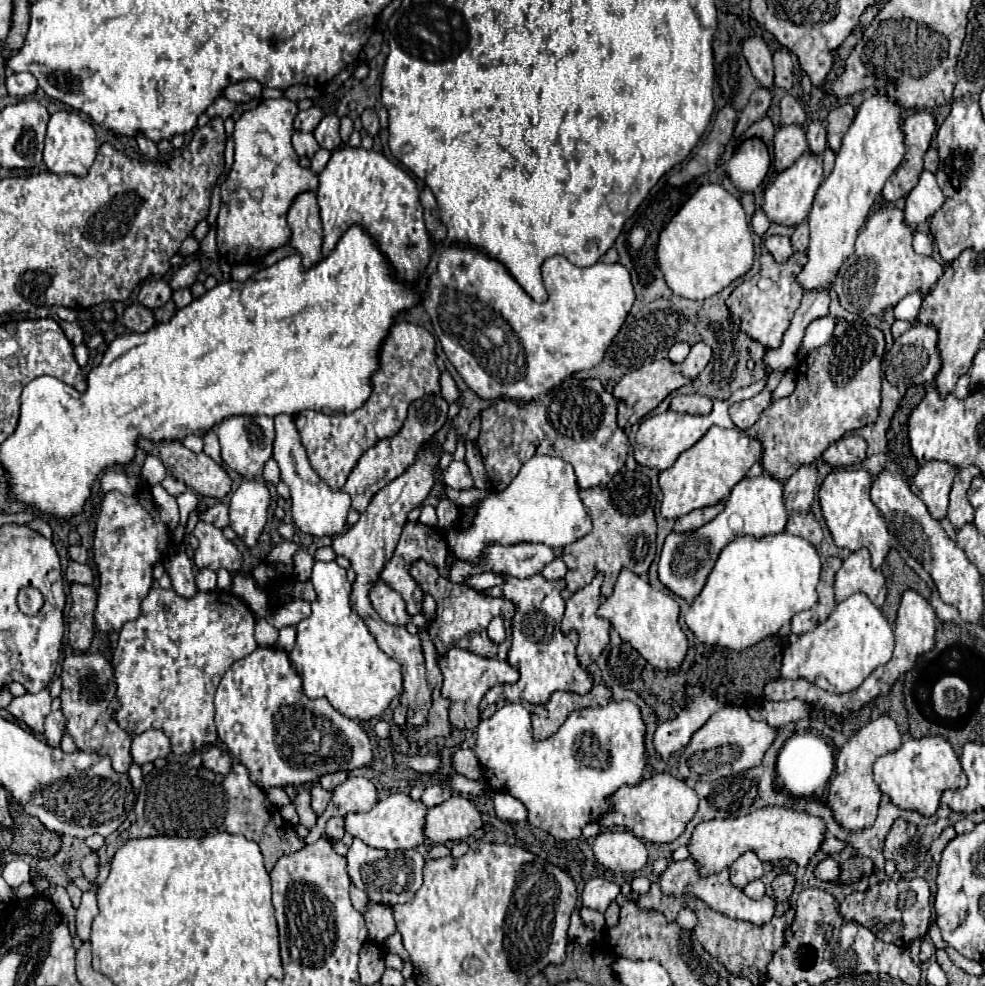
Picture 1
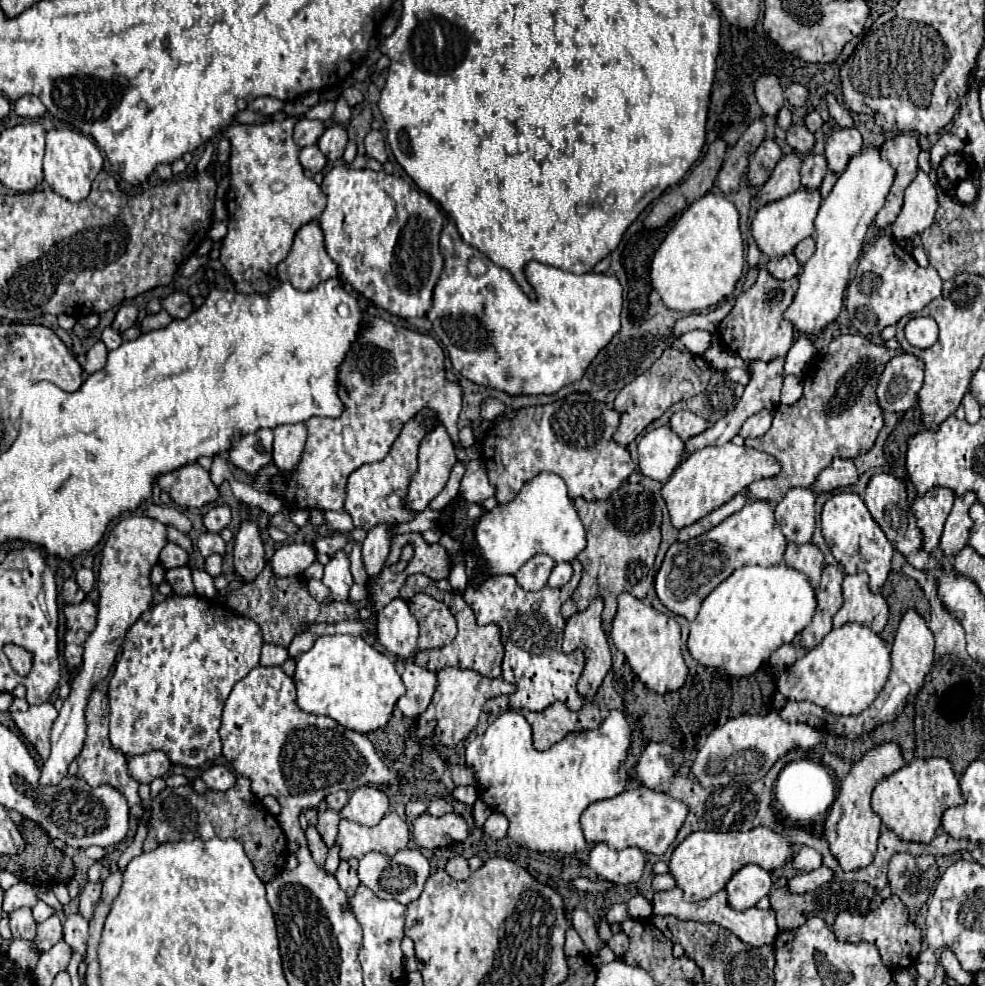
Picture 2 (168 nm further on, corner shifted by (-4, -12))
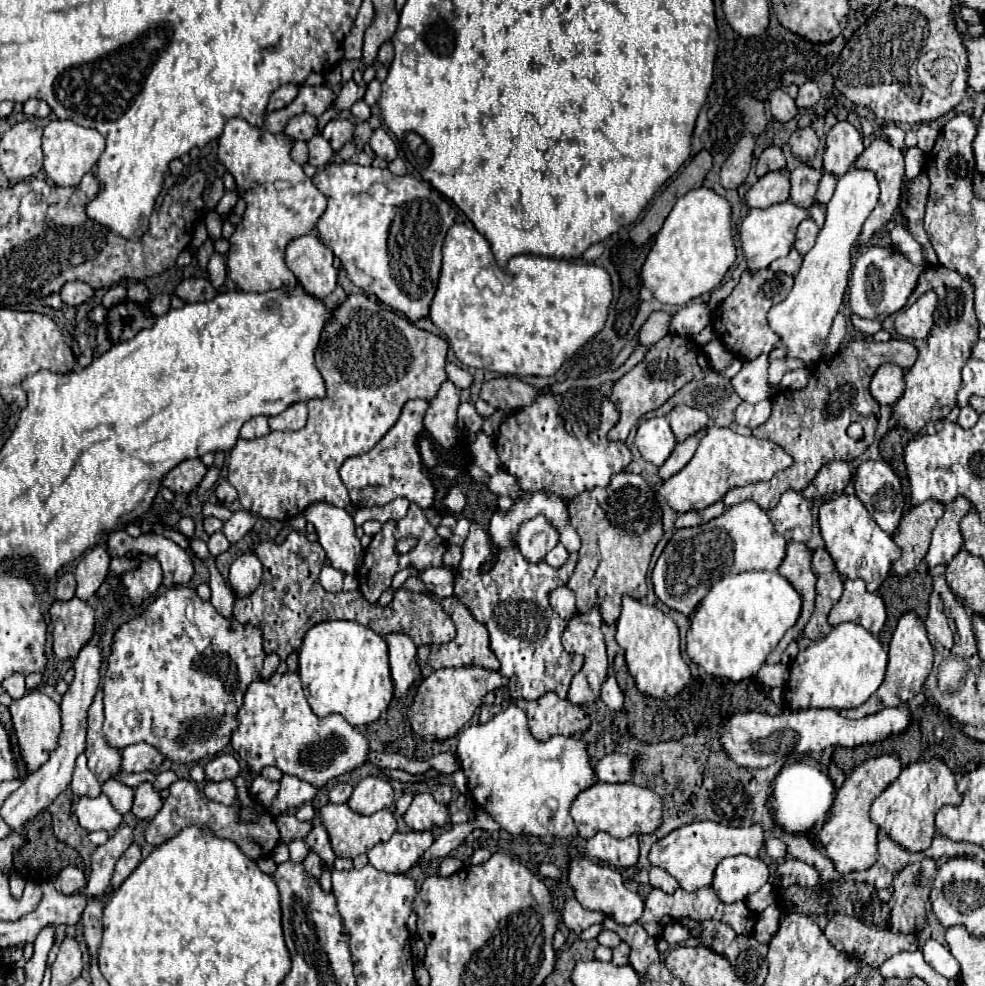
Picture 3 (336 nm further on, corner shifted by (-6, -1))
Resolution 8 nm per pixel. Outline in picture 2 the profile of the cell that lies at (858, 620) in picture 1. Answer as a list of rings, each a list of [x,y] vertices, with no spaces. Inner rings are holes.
[[[847,622],[833,628],[819,646],[789,666],[777,682],[787,700],[809,700],[833,714],[859,714],[875,700],[891,672],[891,648],[871,628]]]

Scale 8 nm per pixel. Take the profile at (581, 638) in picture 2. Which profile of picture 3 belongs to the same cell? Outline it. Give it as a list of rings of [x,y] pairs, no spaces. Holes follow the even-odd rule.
[[[591,609],[589,613],[577,613],[571,617],[563,631],[563,647],[567,653],[579,653],[583,655],[585,663],[583,669],[573,677],[567,699],[573,705],[593,705],[599,699],[599,691],[603,681],[607,679],[607,653],[605,653],[605,641],[601,633],[601,615],[599,609]]]

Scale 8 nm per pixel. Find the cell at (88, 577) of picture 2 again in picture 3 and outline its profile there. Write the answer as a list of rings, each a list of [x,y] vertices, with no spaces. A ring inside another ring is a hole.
[[[101,543],[93,547],[89,553],[81,557],[81,561],[75,567],[75,579],[77,579],[77,597],[81,601],[89,601],[109,571],[111,555],[107,551],[107,545]]]

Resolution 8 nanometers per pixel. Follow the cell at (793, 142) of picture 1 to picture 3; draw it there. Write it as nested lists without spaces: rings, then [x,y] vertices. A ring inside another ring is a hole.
[[[779,169],[761,177],[743,197],[749,209],[767,209],[789,199],[789,171]]]

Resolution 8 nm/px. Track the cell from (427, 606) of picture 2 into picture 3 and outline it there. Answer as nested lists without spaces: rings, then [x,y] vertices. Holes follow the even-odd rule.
[[[291,531],[285,543],[281,545],[261,541],[255,553],[263,563],[261,585],[249,597],[235,601],[233,617],[243,625],[259,625],[263,633],[263,651],[279,653],[281,661],[285,661],[287,655],[299,649],[307,629],[331,619],[357,621],[361,625],[371,627],[379,635],[405,633],[415,641],[417,647],[449,643],[455,637],[455,625],[451,617],[441,609],[439,601],[429,595],[397,589],[393,601],[383,607],[379,603],[371,605],[359,591],[325,591],[319,585],[319,571],[327,555],[323,553],[323,547],[319,543],[311,543],[303,533]]]

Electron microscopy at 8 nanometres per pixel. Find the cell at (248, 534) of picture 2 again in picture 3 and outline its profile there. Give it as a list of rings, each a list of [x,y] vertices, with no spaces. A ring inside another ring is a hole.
[[[247,551],[241,557],[237,557],[229,571],[229,583],[235,597],[251,595],[261,583],[261,575],[263,575],[263,565],[255,553]]]

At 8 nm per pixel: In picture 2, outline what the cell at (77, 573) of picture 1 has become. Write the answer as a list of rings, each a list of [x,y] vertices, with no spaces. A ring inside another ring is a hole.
[[[69,578],[69,580],[63,584],[63,600],[65,600],[65,602],[79,604],[79,602],[83,602],[85,598],[87,598],[87,594],[81,592],[79,584],[77,584],[73,578]]]

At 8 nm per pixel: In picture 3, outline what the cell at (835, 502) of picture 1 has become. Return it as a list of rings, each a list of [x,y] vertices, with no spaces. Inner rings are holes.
[[[839,495],[829,499],[819,509],[819,527],[825,549],[835,561],[835,571],[845,579],[863,579],[867,591],[873,593],[881,587],[891,571],[891,563],[899,559],[899,547],[871,517],[857,495]]]

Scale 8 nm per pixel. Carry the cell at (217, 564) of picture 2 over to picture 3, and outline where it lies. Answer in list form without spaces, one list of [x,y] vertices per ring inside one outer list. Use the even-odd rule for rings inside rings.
[[[237,511],[237,513],[233,513],[231,519],[224,523],[223,533],[227,535],[227,539],[231,543],[237,543],[249,532],[249,529],[253,529],[255,521],[257,521],[257,517],[251,515],[249,511]]]

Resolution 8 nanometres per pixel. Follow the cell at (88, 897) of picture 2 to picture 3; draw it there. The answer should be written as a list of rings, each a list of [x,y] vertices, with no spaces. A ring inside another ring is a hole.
[[[91,899],[83,911],[83,937],[87,943],[87,953],[91,961],[97,961],[97,949],[101,945],[101,913],[103,913],[103,903],[99,899]]]

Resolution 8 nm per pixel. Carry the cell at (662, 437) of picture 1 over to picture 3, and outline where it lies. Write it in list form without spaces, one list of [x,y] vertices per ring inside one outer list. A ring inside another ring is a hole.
[[[667,417],[645,419],[635,435],[635,445],[641,457],[653,465],[663,465],[675,447],[675,437]]]

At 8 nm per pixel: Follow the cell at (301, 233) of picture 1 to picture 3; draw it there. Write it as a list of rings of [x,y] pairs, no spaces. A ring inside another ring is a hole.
[[[303,235],[293,239],[285,251],[285,263],[311,297],[325,299],[333,293],[337,285],[335,257],[319,237]]]

